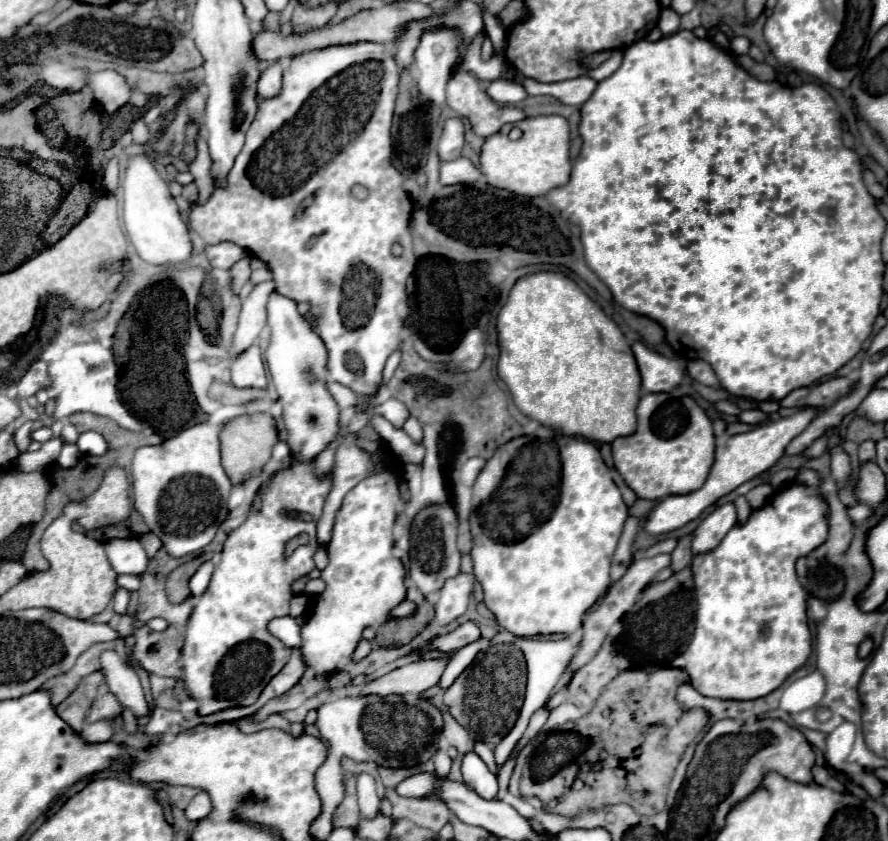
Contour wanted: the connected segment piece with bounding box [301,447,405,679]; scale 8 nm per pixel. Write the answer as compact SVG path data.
M377 447L371 453L371 461L385 463L385 467L369 473L345 495L343 505L335 515L331 541L327 543L329 565L321 571L325 591L315 597L311 615L301 627L303 663L313 669L319 679L335 673L341 661L351 657L363 629L393 619L391 609L405 601L405 567L393 555L391 533L403 505L399 495L401 465L391 465L393 457L383 447Z

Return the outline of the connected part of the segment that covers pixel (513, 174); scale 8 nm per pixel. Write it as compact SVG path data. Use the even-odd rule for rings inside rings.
M541 115L527 117L515 125L505 125L499 133L485 139L479 169L489 185L495 185L497 189L507 189L511 193L519 193L523 197L541 197L555 187L563 187L571 175L567 121L561 115ZM513 127L523 129L523 139L509 139L509 131Z

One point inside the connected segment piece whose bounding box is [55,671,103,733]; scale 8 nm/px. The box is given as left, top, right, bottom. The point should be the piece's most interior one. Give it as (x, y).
(72, 710)

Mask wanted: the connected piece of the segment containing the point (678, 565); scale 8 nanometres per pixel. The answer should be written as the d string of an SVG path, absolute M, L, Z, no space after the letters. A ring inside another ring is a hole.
M685 535L685 537L679 539L675 551L671 553L671 557L673 557L671 571L677 573L679 569L685 569L685 567L691 565L691 559L693 559L693 555L691 555L691 539L693 539L693 535Z

